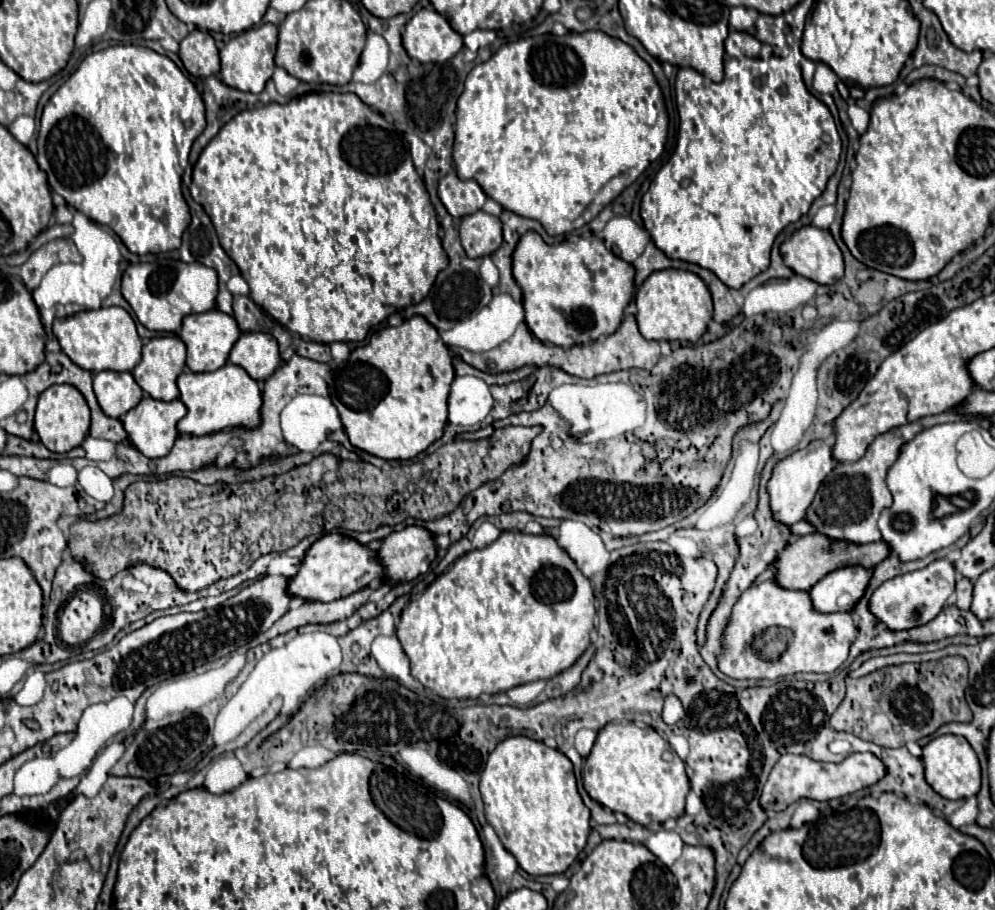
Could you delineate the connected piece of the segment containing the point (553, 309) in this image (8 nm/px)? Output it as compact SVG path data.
M526 232L514 248L512 264L514 280L522 288L522 304L530 332L544 344L580 346L596 342L602 336L616 332L624 318L624 308L634 292L634 268L622 258L614 256L598 236L580 237L576 241L564 240L559 244L546 244L538 232Z

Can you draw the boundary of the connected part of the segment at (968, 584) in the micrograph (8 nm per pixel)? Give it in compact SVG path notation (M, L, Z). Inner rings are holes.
M958 576L958 580L956 580L956 606L958 608L962 608L962 610L970 608L972 590L974 590L972 580L966 580L964 576Z

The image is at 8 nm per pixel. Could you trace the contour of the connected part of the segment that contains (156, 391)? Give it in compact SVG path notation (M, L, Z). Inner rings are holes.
M178 336L152 338L142 348L142 362L132 376L154 400L176 400L180 396L176 378L184 370L184 358L186 346Z

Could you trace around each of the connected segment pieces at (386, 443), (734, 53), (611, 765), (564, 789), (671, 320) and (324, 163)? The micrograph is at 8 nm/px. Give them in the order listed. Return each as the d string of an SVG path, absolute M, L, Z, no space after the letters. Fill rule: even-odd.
M414 316L396 328L382 328L370 336L366 346L352 350L350 358L334 370L334 382L330 386L330 400L338 408L344 430L352 446L384 458L384 460L408 460L424 452L434 440L438 440L446 426L446 400L454 380L452 356L440 334L422 316Z
M730 32L725 41L724 62L728 58L740 58L740 56L748 56L748 58L758 58L760 56L760 48L762 44L746 34L746 32Z
M606 724L592 746L592 758L586 758L582 772L584 790L592 800L622 812L630 820L650 826L652 822L664 822L678 818L684 812L688 794L688 776L680 758L666 758L666 740L656 730L642 730L636 724Z
M526 736L502 740L480 776L480 792L486 820L530 876L562 874L584 850L590 834L590 810L578 794L572 762L560 750Z
M658 270L652 272L636 294L636 320L640 334L646 340L686 340L696 342L712 320L712 296L706 284L686 270Z
M326 92L326 94L304 94L300 98L292 98L288 104L266 104L262 108L252 108L240 112L226 124L214 140L202 150L198 162L193 166L192 184L189 188L192 198L204 206L210 216L222 248L240 268L240 274L250 286L250 298L264 308L272 318L276 318L282 326L286 326L292 334L300 334L302 338L310 338L314 342L332 344L332 342L358 342L364 340L372 326L384 322L390 314L408 308L410 304L418 304L430 292L438 272L446 268L448 256L442 248L438 236L438 218L430 204L430 196L424 188L424 180L418 176L412 158L410 146L398 128L386 120L382 114L376 114L370 106L366 106L356 94L346 92Z

